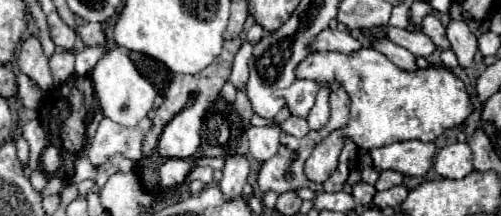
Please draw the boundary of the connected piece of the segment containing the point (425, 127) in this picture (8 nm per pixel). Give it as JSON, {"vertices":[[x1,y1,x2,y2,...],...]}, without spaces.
{"vertices":[[360,48,352,54,340,52,316,52,306,56,298,68,298,78,308,78,318,84,340,82,350,94,350,118,340,130,330,132,306,160,306,176,316,184,322,184,338,166,338,158,346,140,352,140,358,148,372,150,404,140,434,142,444,130,460,126,474,110,464,82,458,80,446,68,402,72,384,54,374,48]]}

